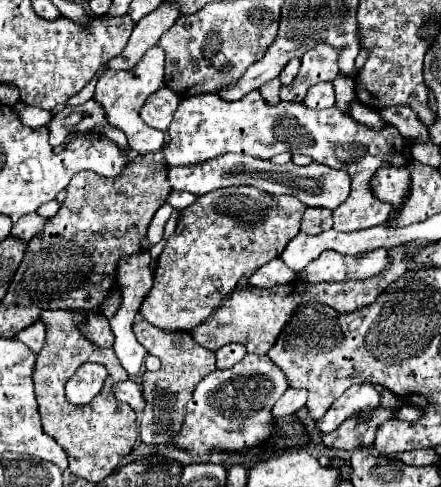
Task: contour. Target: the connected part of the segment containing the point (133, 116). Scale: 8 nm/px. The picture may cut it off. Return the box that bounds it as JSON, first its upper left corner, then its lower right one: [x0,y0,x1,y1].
[93,46,165,154]

